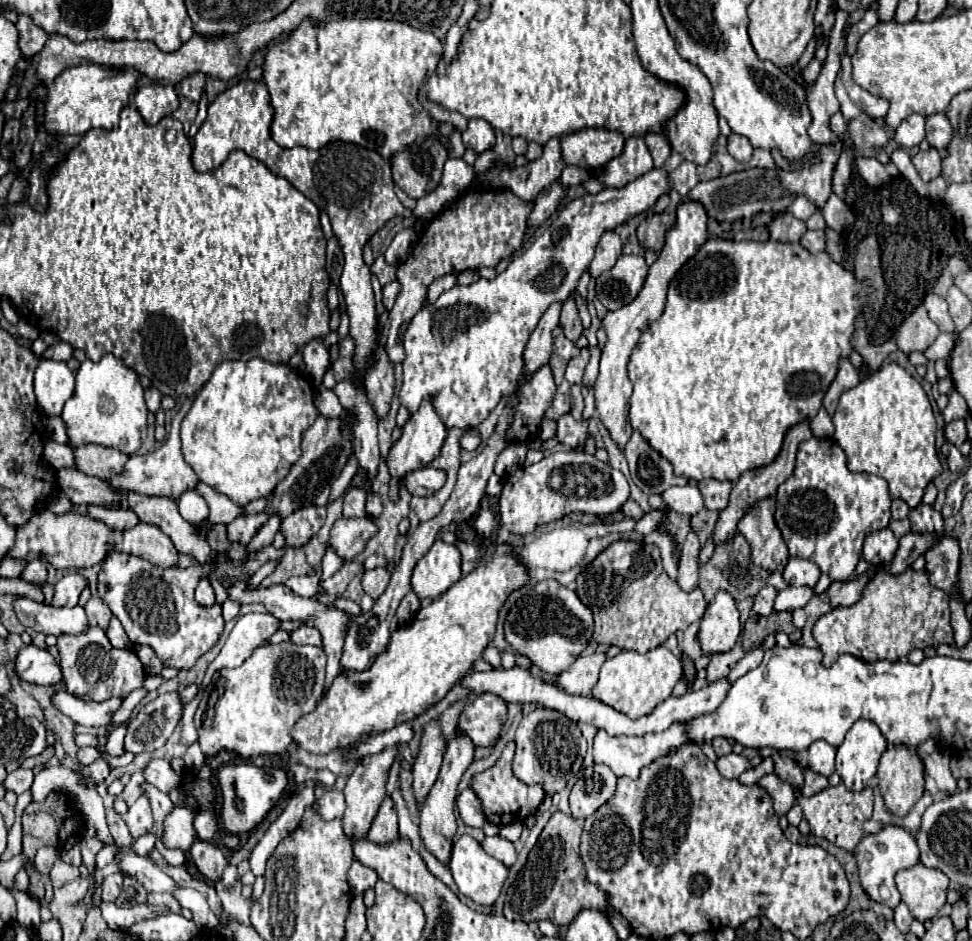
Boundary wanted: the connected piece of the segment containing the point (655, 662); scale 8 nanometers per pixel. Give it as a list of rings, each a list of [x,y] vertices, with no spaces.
[[[657,646],[645,654],[623,650],[615,658],[609,658],[599,674],[599,682],[593,688],[593,696],[601,702],[613,706],[615,710],[627,714],[629,718],[641,718],[643,714],[649,714],[663,698],[669,698],[673,692],[673,686],[683,676],[681,660],[667,650],[665,646]]]

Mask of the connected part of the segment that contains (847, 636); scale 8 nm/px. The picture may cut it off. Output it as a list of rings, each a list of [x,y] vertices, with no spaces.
[[[879,568],[865,584],[859,602],[847,608],[833,608],[817,620],[813,628],[823,656],[835,662],[841,654],[853,654],[865,662],[905,658],[913,648],[937,648],[939,644],[953,644],[953,630],[949,624],[949,598],[947,592],[929,584],[927,572],[907,568],[901,574],[889,574]]]

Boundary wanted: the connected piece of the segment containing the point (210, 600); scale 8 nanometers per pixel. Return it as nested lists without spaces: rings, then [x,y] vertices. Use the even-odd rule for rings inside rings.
[[[201,578],[199,580],[199,586],[195,590],[195,600],[201,606],[213,606],[215,604],[215,592],[213,592],[213,586],[211,586],[209,578]]]

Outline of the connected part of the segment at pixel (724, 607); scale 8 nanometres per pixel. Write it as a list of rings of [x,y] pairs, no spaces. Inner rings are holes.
[[[719,590],[715,598],[709,602],[707,612],[701,620],[699,642],[703,652],[729,652],[741,632],[739,610],[733,596],[725,590]]]

